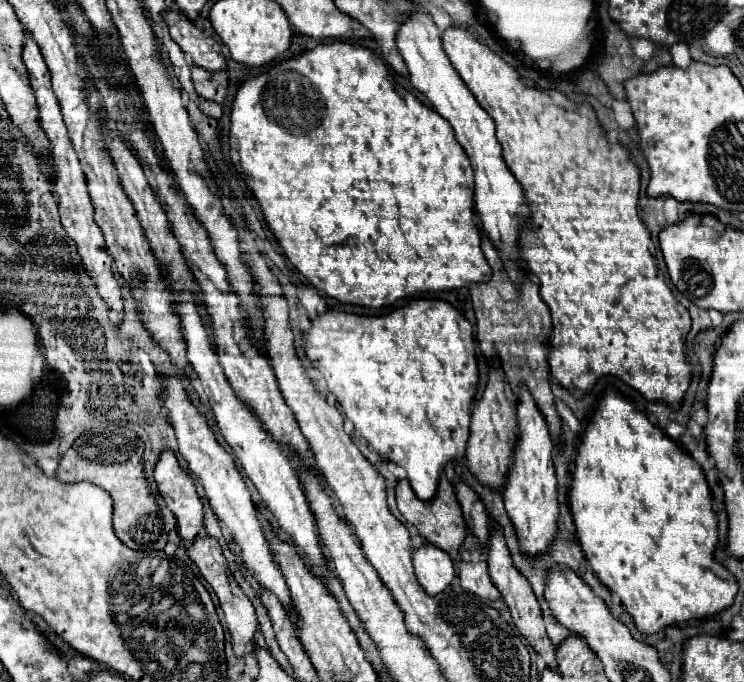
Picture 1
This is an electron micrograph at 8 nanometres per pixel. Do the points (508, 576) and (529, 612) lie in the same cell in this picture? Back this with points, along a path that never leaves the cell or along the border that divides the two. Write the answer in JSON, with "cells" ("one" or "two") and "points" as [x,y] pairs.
{"cells":"one","points":[[523,593]]}

